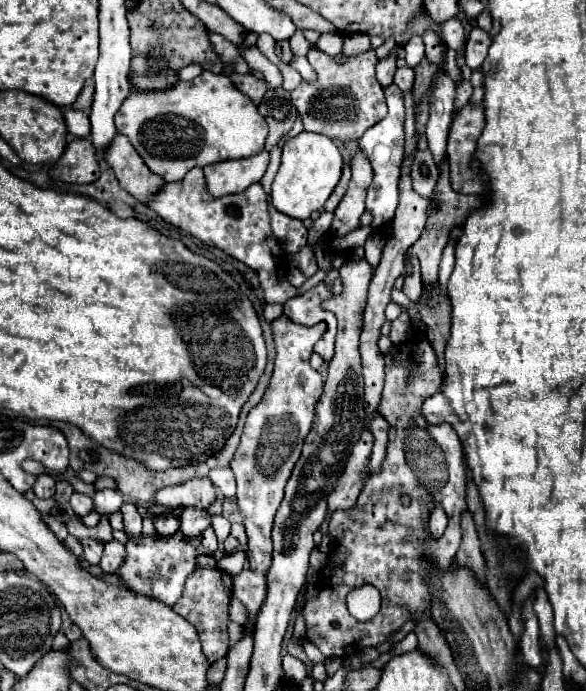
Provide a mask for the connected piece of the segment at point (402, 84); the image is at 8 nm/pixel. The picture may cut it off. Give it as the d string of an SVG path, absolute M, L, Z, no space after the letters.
M398 67L398 69L396 69L396 75L394 75L394 83L396 83L404 93L410 91L412 85L414 85L414 69L410 69L410 67Z

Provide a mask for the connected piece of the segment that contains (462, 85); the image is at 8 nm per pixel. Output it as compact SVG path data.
M462 79L462 81L456 85L456 99L454 99L454 111L452 111L452 115L456 115L456 113L468 103L470 95L472 95L472 85L470 85L470 81Z

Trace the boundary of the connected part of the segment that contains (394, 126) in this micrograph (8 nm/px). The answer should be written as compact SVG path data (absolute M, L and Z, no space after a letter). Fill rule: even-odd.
M390 85L384 93L386 93L386 103L388 103L386 117L374 127L370 127L370 131L366 131L366 135L358 143L374 169L374 181L368 187L368 197L366 197L366 209L374 215L372 219L374 233L382 229L382 225L388 225L394 219L394 211L398 207L400 167L404 159L404 95L396 85Z

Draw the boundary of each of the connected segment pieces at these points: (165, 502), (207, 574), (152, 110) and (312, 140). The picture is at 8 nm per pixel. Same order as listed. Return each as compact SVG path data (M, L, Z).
M208 477L202 479L190 479L180 485L164 487L156 493L156 503L160 503L166 509L174 509L180 505L202 505L202 509L208 509L208 505L214 501L214 485Z
M198 567L190 579L186 581L186 589L182 599L174 605L174 611L182 615L186 621L190 621L202 641L202 651L208 657L208 661L218 661L228 653L228 605L232 597L232 577L222 569L210 569L210 567Z
M202 71L194 81L180 81L174 91L162 95L130 93L116 113L116 129L126 135L150 171L164 181L180 181L194 167L244 159L260 153L268 135L266 119L248 95L242 95L220 73Z
M302 131L296 137L288 137L282 149L282 165L272 183L274 207L294 219L308 219L312 213L320 211L332 195L342 177L342 165L340 149L326 135Z

